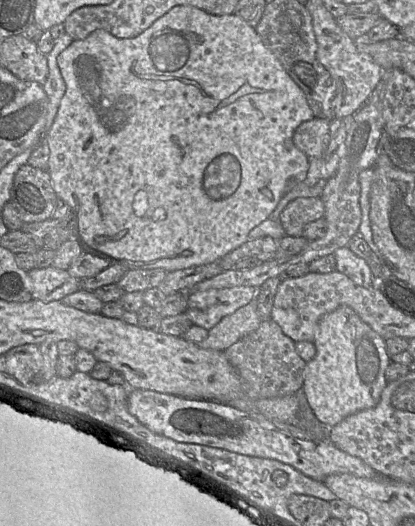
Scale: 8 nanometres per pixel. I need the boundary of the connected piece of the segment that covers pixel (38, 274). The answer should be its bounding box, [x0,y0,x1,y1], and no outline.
[28,266,81,300]

